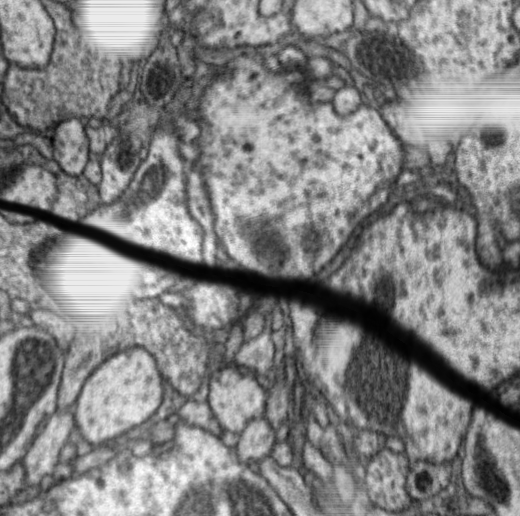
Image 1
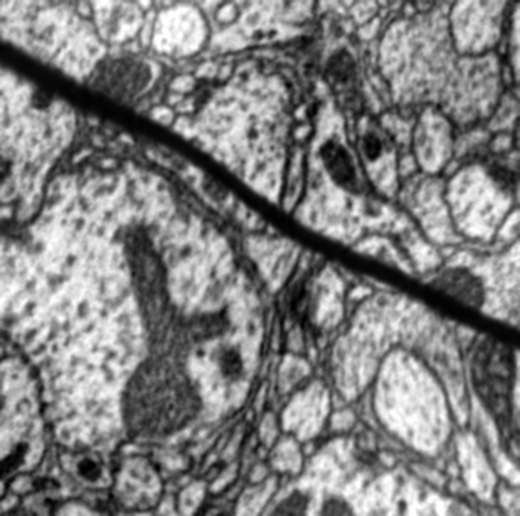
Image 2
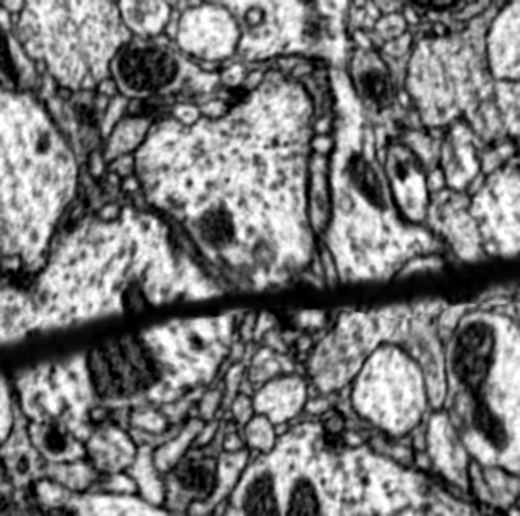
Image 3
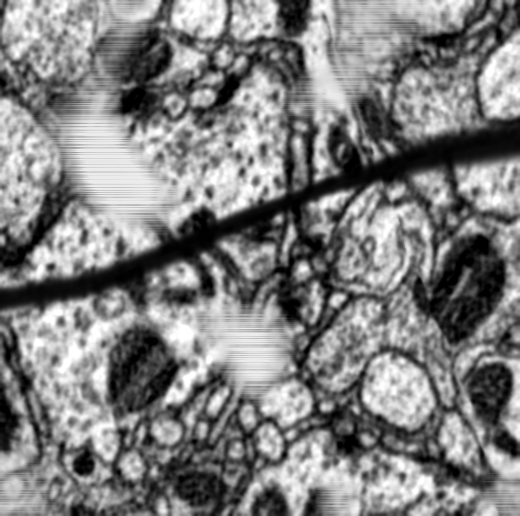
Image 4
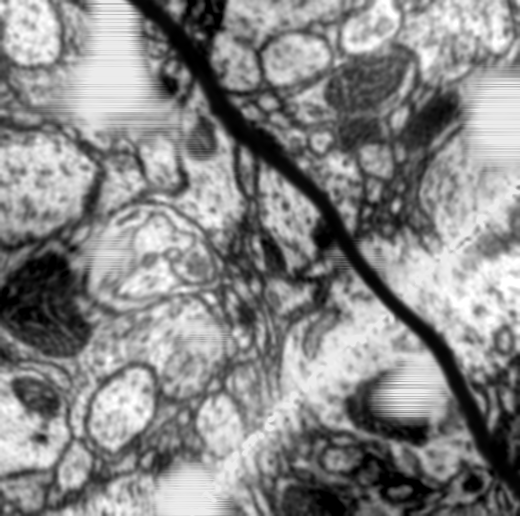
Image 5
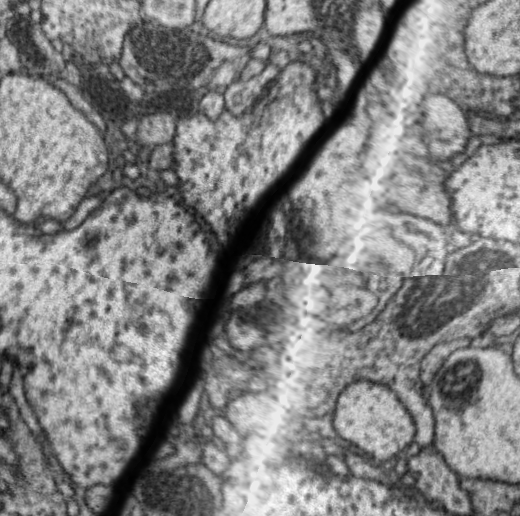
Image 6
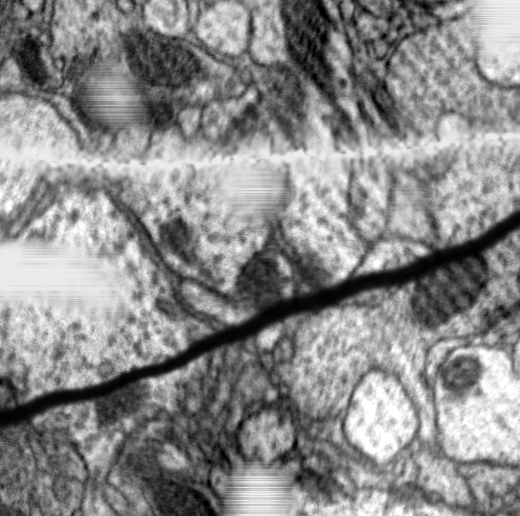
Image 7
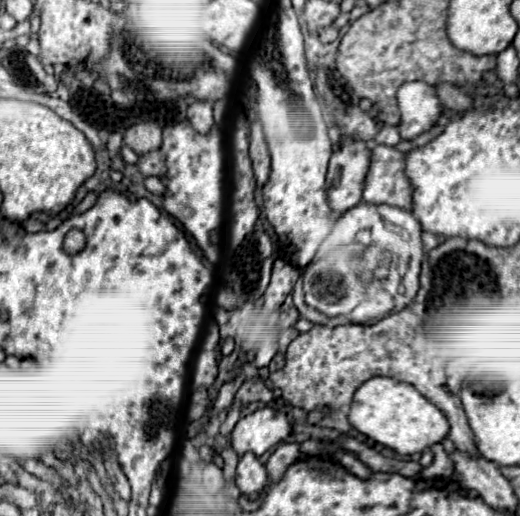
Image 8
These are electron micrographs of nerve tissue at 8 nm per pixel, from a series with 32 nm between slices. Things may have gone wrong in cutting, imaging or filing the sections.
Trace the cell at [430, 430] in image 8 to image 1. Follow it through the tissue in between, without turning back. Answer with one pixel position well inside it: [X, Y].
[124, 391]

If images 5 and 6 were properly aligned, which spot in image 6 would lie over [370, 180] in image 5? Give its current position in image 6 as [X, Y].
[162, 146]

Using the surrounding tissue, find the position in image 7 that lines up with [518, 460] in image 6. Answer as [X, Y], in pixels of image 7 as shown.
[515, 445]

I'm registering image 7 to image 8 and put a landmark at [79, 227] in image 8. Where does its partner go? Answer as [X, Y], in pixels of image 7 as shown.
[38, 230]

